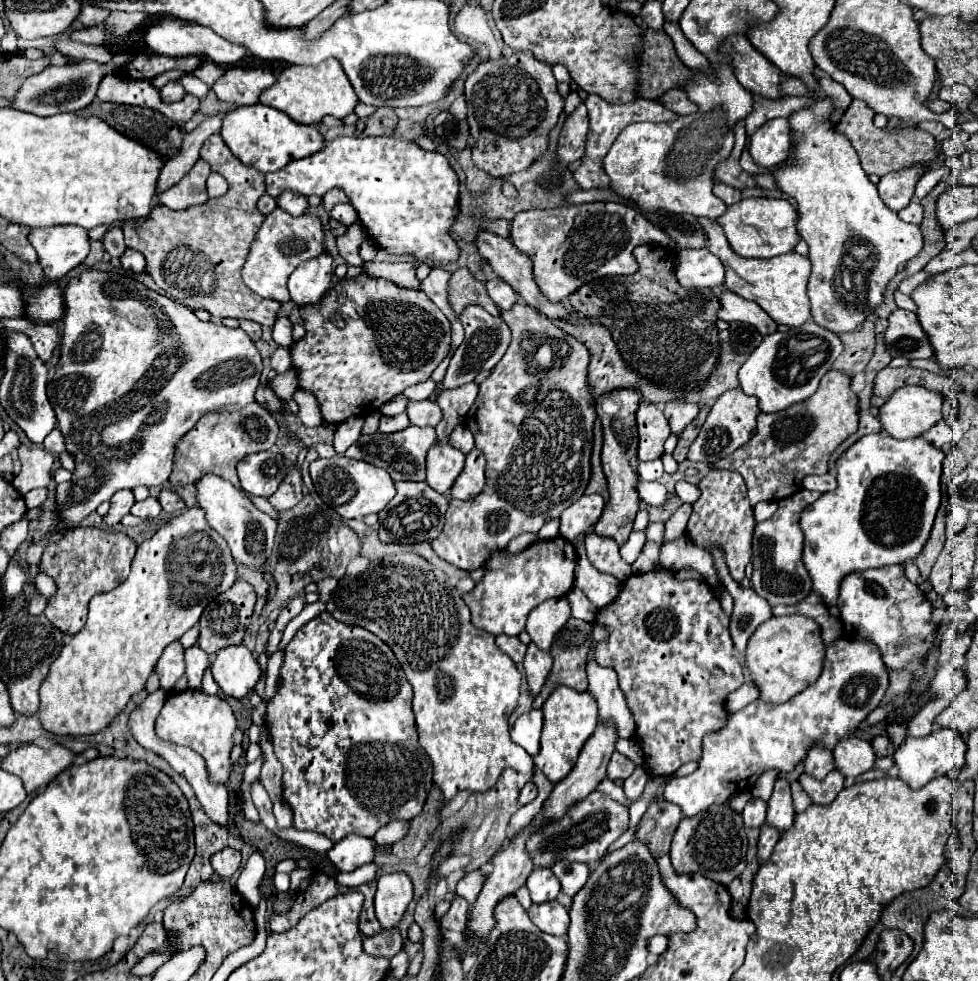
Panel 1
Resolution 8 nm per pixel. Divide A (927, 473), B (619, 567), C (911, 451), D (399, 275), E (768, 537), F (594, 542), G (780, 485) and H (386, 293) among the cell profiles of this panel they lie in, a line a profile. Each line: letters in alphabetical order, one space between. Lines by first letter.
A C
B F
D
E
G
H

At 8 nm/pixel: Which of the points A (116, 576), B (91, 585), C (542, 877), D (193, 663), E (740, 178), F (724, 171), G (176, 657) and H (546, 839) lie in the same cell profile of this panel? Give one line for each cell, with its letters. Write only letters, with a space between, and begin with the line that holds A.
A B
C
D
E F
G
H

